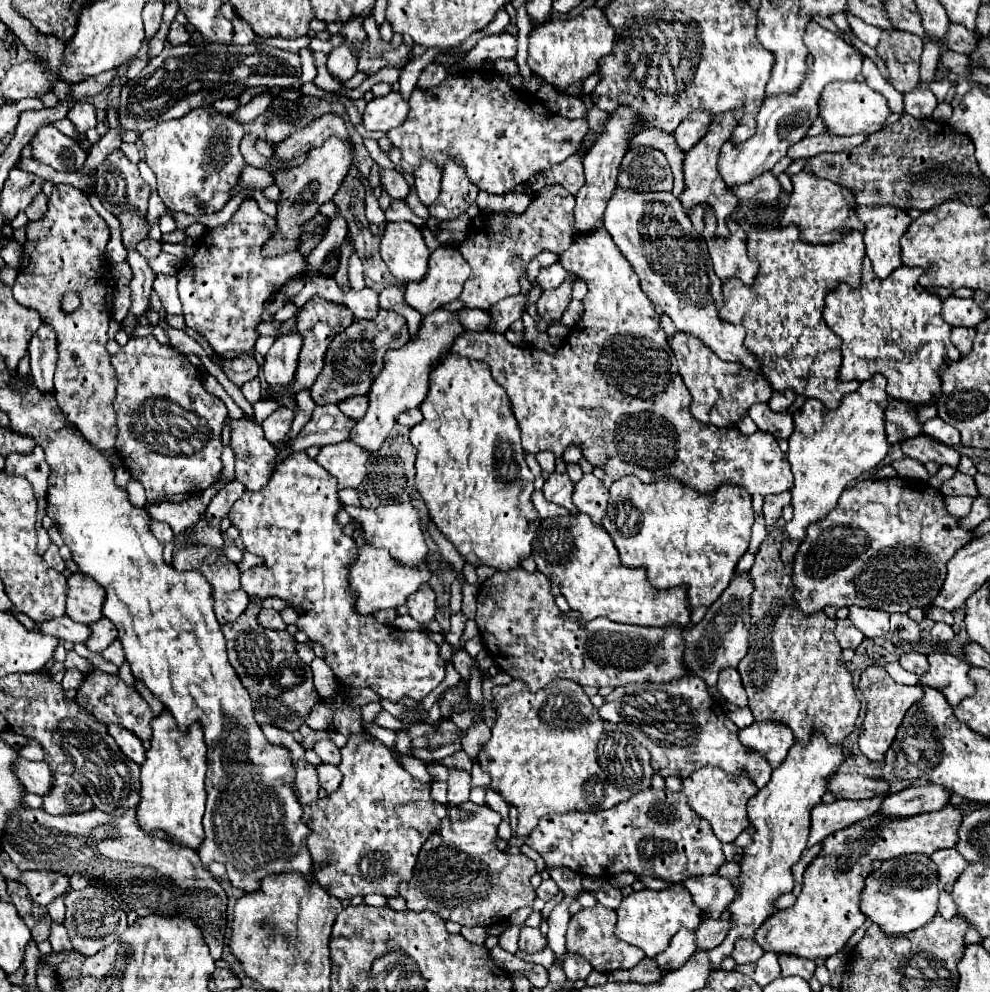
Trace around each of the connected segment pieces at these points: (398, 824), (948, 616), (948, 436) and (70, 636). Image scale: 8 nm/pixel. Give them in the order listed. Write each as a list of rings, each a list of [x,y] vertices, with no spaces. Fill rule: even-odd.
[[[350,735],[342,751],[342,761],[338,769],[344,773],[344,779],[338,791],[318,799],[312,805],[304,807],[302,821],[310,827],[312,835],[308,837],[308,849],[314,859],[314,875],[320,887],[338,899],[350,899],[354,895],[378,893],[384,897],[396,897],[398,885],[412,877],[412,869],[418,857],[422,843],[446,817],[446,807],[430,799],[430,787],[422,785],[410,773],[406,773],[396,757],[386,749],[378,739],[364,741],[362,735]]]
[[[932,607],[926,615],[928,615],[928,619],[932,619],[932,621],[942,621],[942,623],[948,623],[948,625],[954,623],[952,613],[950,613],[950,611],[944,611],[944,609],[936,609],[936,607]]]
[[[934,417],[934,419],[928,419],[924,423],[924,433],[944,445],[950,445],[950,447],[956,447],[960,445],[960,435],[958,435],[958,429],[956,427],[950,427],[948,423],[944,423],[942,419]]]
[[[60,617],[60,619],[52,619],[46,621],[42,625],[38,625],[40,631],[44,631],[46,635],[54,635],[60,641],[72,641],[72,643],[86,643],[86,639],[90,639],[90,627],[86,625],[78,625],[74,623],[70,617]]]

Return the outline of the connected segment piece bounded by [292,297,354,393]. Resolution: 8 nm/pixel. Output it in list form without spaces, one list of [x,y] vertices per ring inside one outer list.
[[[312,297],[310,301],[306,301],[306,305],[296,313],[296,333],[302,337],[304,345],[300,351],[300,361],[298,361],[298,371],[296,371],[296,379],[294,379],[294,393],[298,393],[304,387],[310,387],[316,379],[316,375],[322,369],[324,363],[324,353],[332,341],[332,337],[338,331],[344,331],[350,323],[354,321],[354,315],[348,307],[340,305],[340,303],[332,303],[328,299],[322,297]]]

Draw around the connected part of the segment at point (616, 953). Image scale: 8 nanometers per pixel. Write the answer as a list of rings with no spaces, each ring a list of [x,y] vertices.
[[[600,903],[592,909],[582,909],[570,917],[568,933],[566,933],[566,949],[570,953],[578,953],[586,957],[592,963],[592,967],[600,973],[610,973],[616,969],[632,969],[646,955],[642,955],[638,947],[630,947],[628,943],[622,943],[620,939],[616,939],[614,927],[616,927],[616,913],[612,909],[606,909]]]

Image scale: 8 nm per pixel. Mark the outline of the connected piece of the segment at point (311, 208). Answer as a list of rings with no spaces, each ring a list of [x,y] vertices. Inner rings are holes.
[[[330,137],[320,147],[312,149],[302,165],[274,175],[276,183],[282,191],[282,195],[278,199],[278,213],[274,215],[278,233],[274,233],[272,239],[268,239],[266,243],[276,243],[276,249],[264,247],[262,255],[272,257],[272,255],[286,255],[286,251],[294,251],[294,247],[298,245],[298,239],[302,235],[302,227],[306,223],[310,223],[310,219],[314,219],[320,205],[328,203],[334,197],[334,193],[338,191],[350,165],[352,165],[350,147],[346,145],[346,141],[342,141],[338,137]]]

